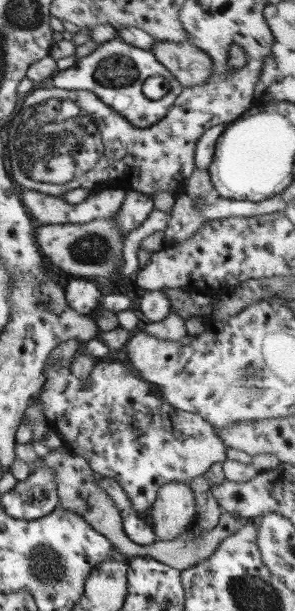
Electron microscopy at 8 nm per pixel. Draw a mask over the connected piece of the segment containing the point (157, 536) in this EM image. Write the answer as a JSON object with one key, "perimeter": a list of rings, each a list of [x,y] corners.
{"perimeter":[[[187,482],[163,484],[145,513],[154,541],[174,540],[196,518],[195,498]]]}

